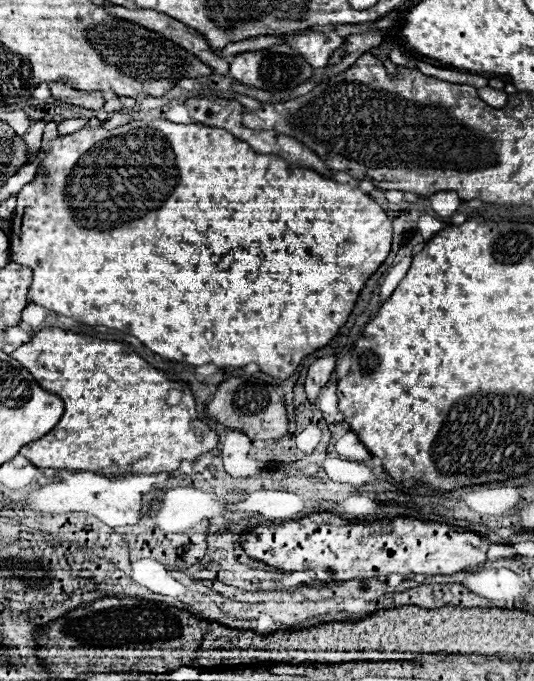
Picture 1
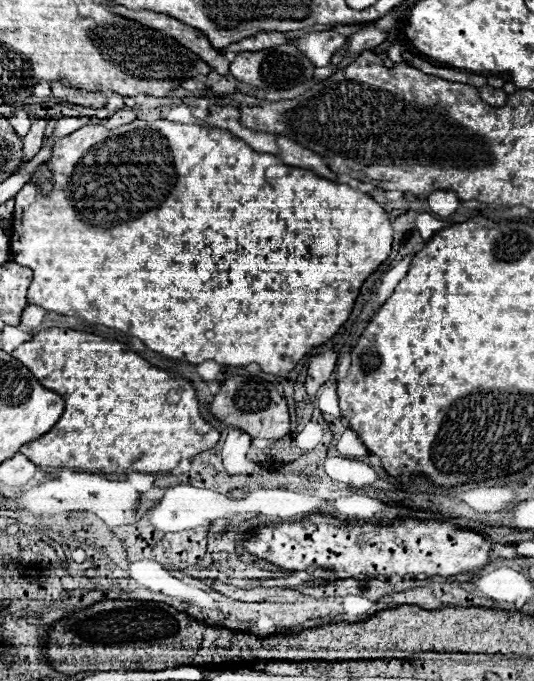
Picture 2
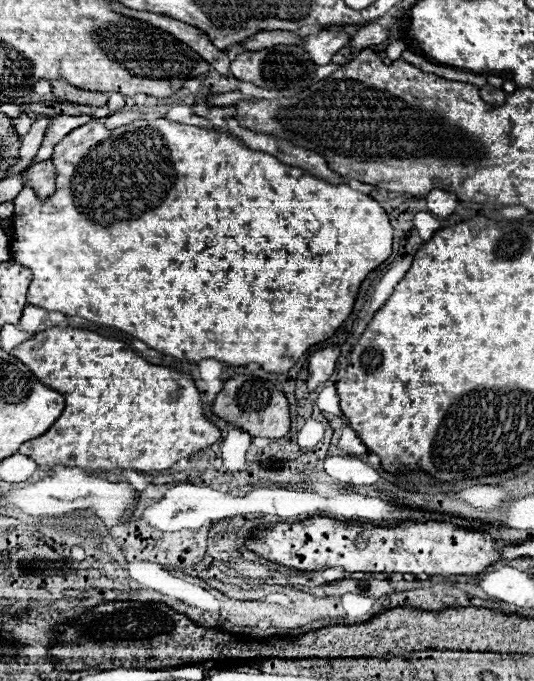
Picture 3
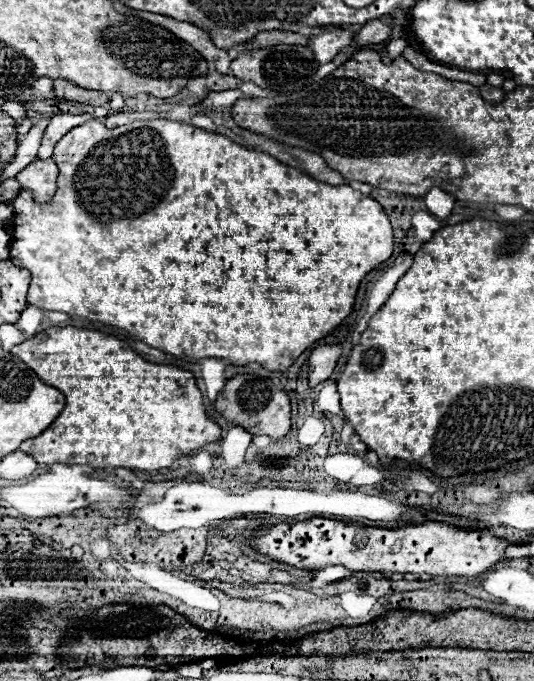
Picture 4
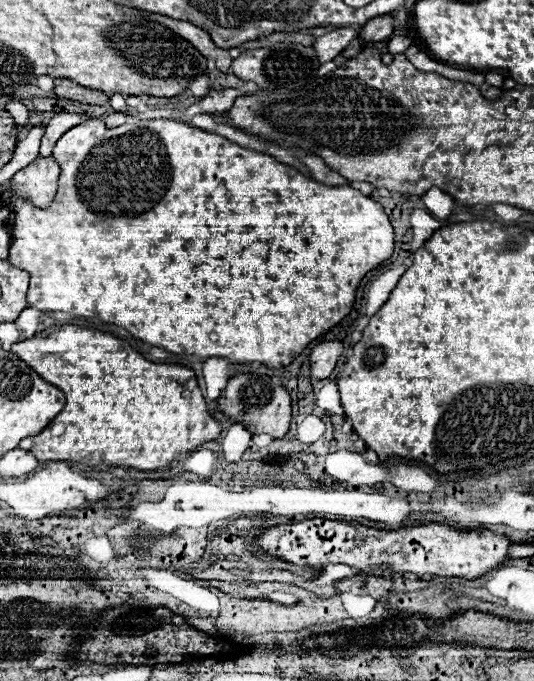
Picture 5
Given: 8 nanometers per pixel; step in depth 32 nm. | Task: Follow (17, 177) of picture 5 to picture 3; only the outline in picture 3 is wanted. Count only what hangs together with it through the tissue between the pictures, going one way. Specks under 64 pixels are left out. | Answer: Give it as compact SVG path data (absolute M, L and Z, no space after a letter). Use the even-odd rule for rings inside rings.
M52 160L36 162L30 168L26 168L20 176L22 176L22 184L32 188L40 200L46 200L50 194L54 194L56 170Z

